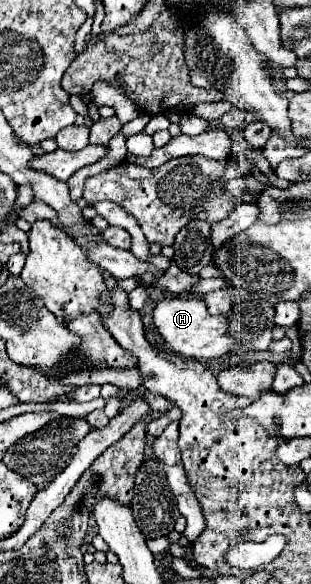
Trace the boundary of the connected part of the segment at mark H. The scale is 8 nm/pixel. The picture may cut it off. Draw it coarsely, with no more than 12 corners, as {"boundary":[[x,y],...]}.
{"boundary":[[165,298],[153,324],[175,354],[221,358],[237,342],[201,298]]}

